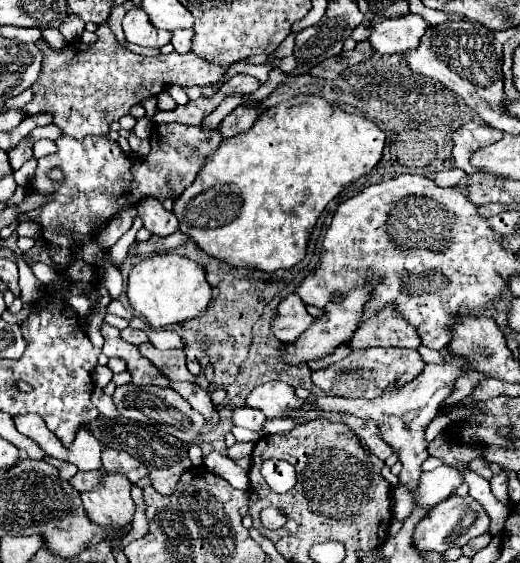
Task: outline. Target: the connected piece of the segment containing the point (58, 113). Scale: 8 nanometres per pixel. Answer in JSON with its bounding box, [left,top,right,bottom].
[25,23,227,139]

